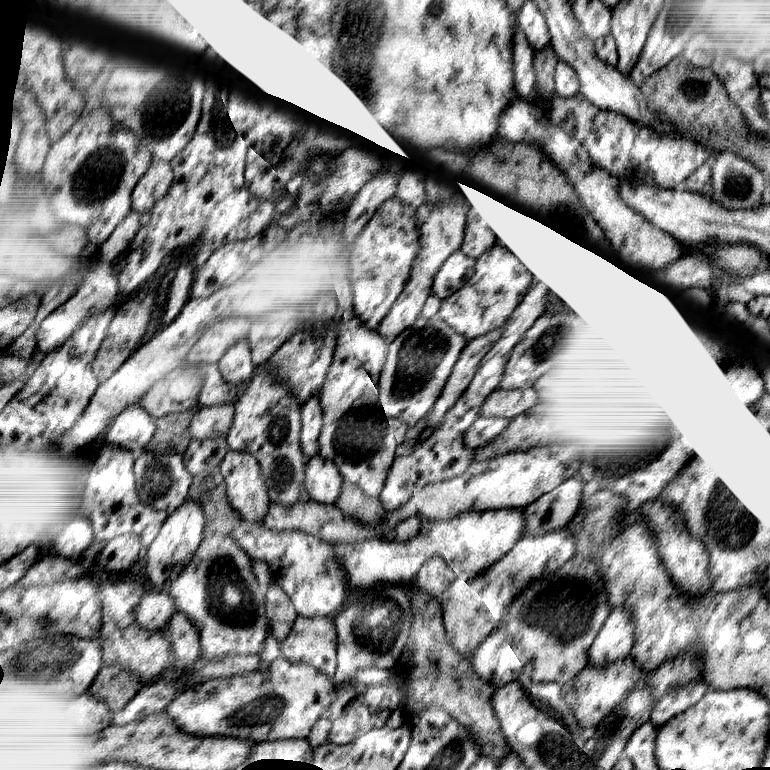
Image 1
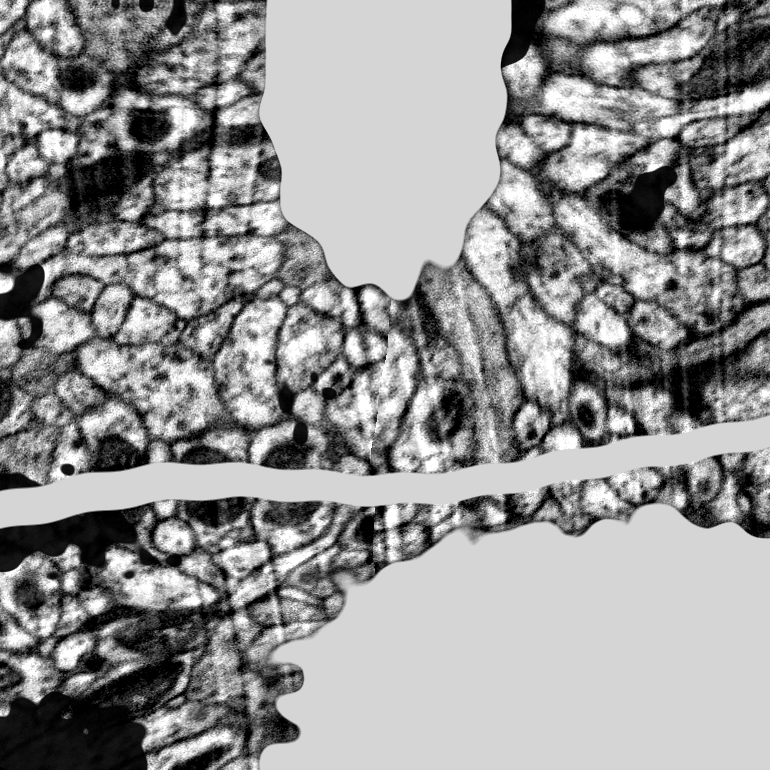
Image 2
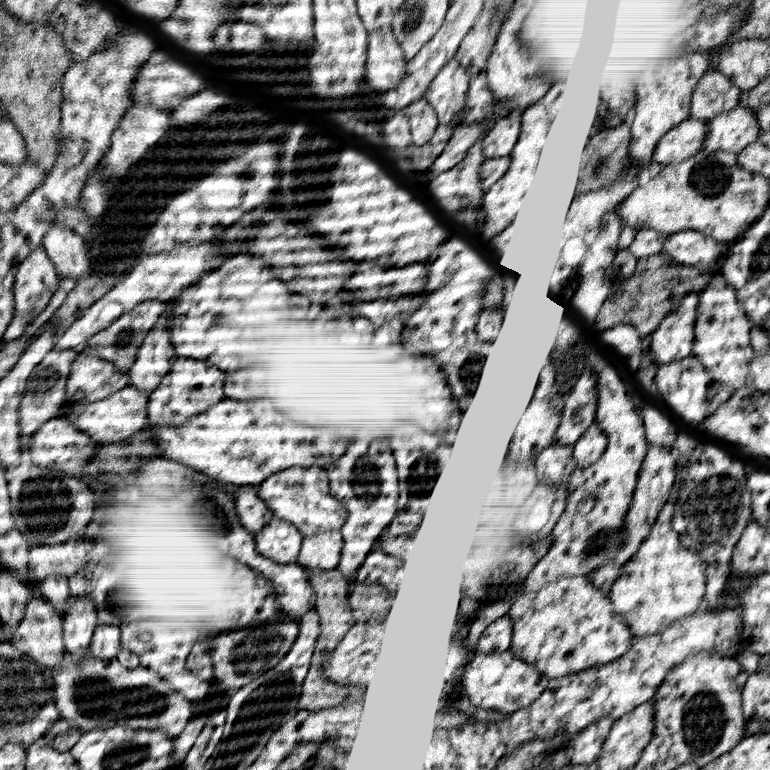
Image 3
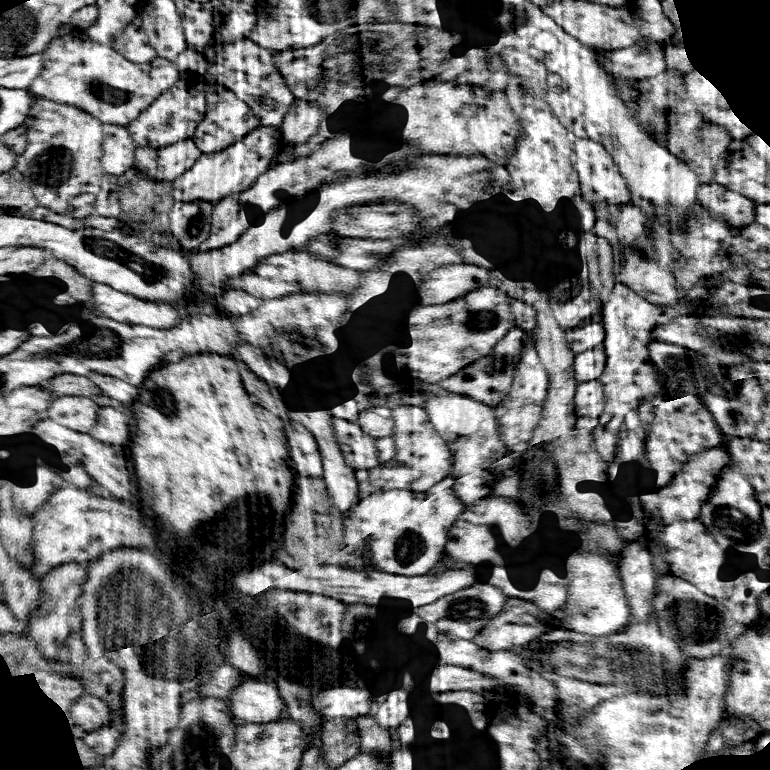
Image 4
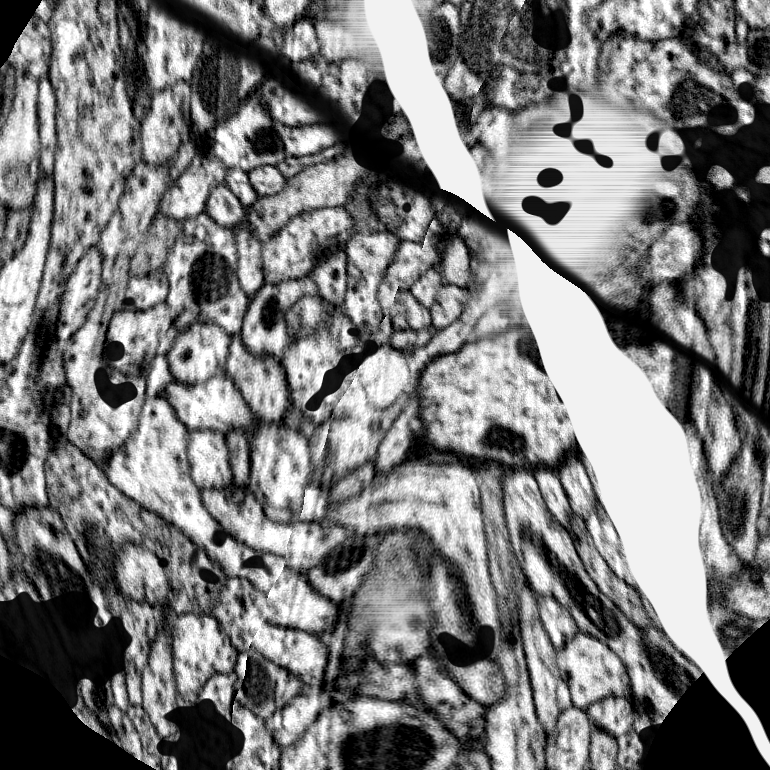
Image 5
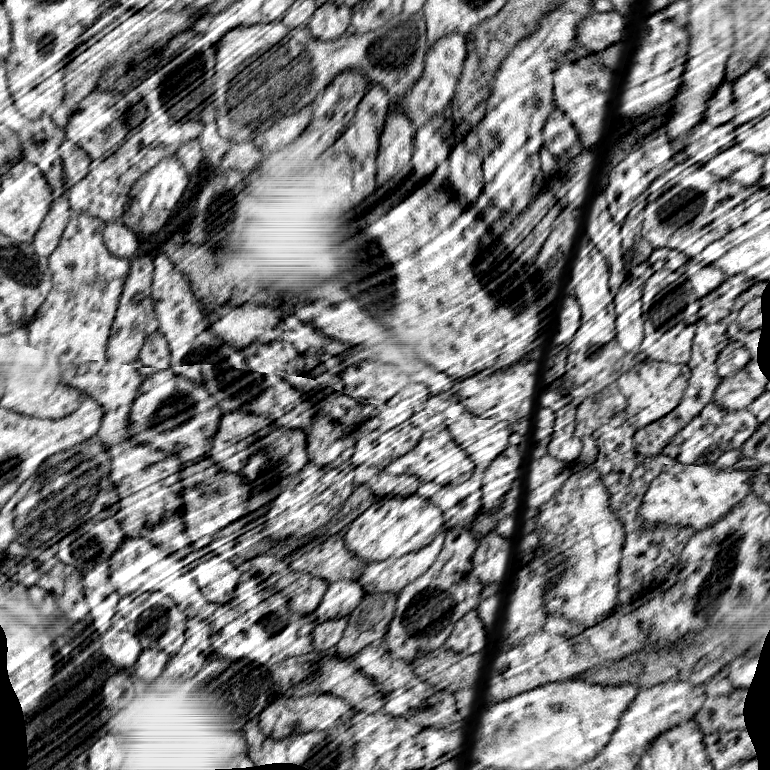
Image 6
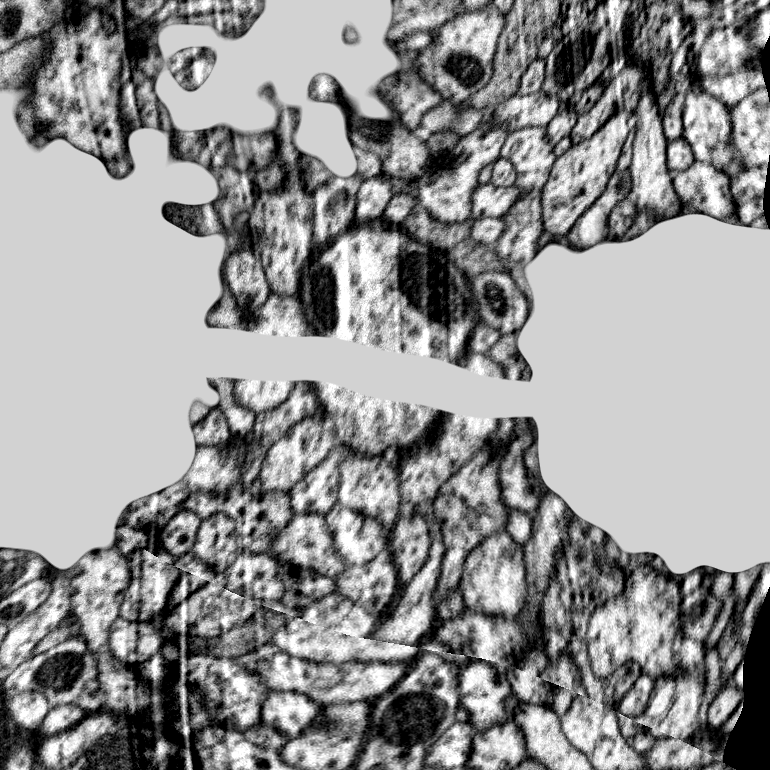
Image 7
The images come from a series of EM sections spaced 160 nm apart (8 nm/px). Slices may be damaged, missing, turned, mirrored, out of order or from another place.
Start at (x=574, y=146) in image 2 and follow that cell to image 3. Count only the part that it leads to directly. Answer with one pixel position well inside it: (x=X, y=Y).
(x=507, y=200)

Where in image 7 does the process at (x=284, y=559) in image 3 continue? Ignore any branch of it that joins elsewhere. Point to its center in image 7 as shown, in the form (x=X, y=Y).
(x=289, y=711)

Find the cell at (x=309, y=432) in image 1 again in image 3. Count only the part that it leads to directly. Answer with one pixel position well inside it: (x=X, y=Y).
(x=255, y=515)

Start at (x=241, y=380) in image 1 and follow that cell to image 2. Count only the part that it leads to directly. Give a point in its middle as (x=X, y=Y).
(x=109, y=313)

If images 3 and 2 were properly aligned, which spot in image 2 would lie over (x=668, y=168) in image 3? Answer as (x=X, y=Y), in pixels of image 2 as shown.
(x=683, y=251)

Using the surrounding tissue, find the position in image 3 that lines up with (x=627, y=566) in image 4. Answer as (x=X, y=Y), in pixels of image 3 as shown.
(x=111, y=480)

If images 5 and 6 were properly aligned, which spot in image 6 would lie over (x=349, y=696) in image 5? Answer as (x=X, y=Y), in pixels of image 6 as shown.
(x=643, y=248)

